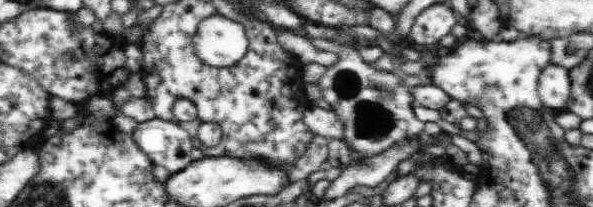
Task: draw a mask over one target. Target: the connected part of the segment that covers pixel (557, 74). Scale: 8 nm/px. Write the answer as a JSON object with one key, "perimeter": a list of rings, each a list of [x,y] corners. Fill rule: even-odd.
{"perimeter":[[[551,63],[546,66],[538,80],[540,99],[550,109],[564,111],[570,97],[570,73],[568,68]]]}

